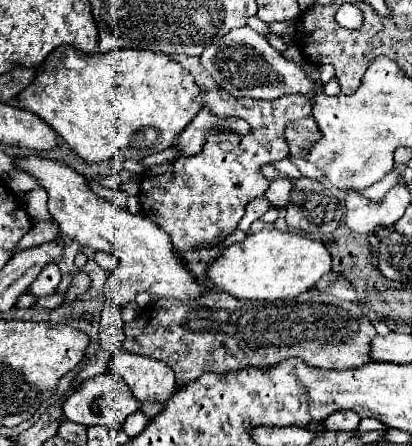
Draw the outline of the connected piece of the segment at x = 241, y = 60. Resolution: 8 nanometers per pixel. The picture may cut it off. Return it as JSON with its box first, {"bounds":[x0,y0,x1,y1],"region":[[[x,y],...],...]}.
{"bounds":[201,26,319,100],"region":[[[249,26],[233,30],[219,42],[209,44],[201,54],[201,64],[207,68],[219,88],[237,98],[245,96],[255,100],[277,100],[289,94],[311,98],[311,94],[319,90],[319,84],[313,82],[299,64],[283,58],[281,52],[277,52],[261,34],[257,34]]]}

